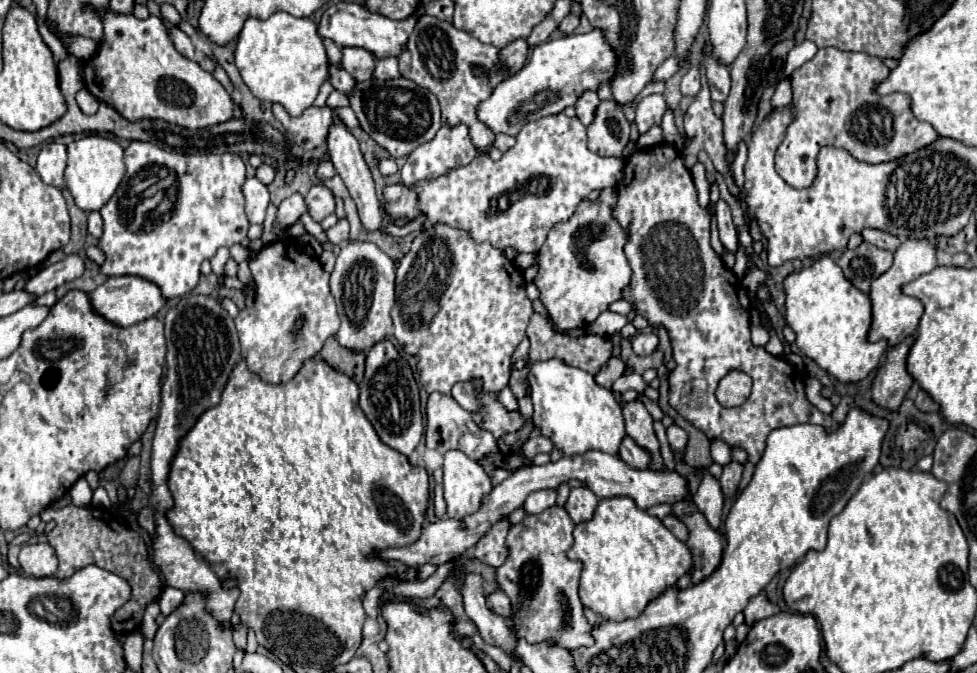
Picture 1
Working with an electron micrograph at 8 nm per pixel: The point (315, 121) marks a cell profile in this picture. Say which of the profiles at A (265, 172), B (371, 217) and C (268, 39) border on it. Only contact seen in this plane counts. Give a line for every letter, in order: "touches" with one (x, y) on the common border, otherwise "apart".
A: apart
B: touches (329, 129)
C: touches (287, 110)

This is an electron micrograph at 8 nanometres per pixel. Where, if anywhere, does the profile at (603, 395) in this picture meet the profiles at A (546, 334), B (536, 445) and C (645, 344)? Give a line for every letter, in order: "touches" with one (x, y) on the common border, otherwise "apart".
A: touches (564, 362)
B: touches (546, 436)
C: apart

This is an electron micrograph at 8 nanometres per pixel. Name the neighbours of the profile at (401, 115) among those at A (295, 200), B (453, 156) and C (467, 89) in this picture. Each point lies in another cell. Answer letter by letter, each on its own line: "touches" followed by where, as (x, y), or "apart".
A: apart
B: touches (425, 142)
C: touches (429, 91)

